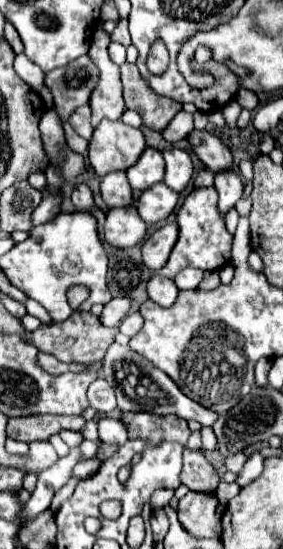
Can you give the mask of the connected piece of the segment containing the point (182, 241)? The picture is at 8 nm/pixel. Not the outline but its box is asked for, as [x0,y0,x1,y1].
[159,186,233,278]

